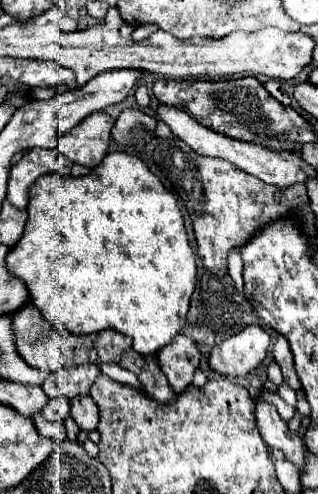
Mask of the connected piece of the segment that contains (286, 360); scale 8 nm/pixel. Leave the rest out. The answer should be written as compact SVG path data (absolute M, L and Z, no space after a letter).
M278 336L276 344L274 344L274 358L278 360L278 366L282 370L282 376L292 376L294 382L294 390L300 390L300 382L298 376L294 372L294 360L292 360L292 352L288 346L288 340L284 336Z

